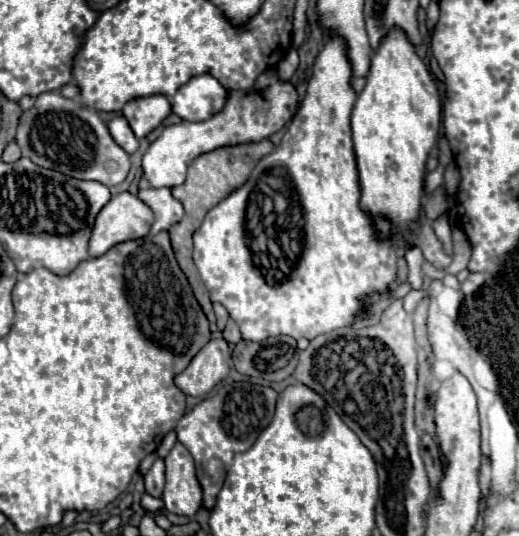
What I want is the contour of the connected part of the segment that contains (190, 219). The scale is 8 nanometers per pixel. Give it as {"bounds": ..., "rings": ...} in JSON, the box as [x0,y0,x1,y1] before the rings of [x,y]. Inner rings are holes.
{"bounds":[170,139,274,327],"rings":[[[264,139],[264,141],[260,141],[260,143],[248,143],[248,145],[234,145],[234,147],[222,147],[222,149],[214,149],[214,151],[210,151],[210,153],[204,153],[204,155],[200,155],[200,157],[196,157],[194,159],[194,163],[188,167],[188,177],[186,177],[186,181],[182,183],[182,185],[178,185],[178,187],[174,187],[172,189],[172,193],[174,193],[174,197],[184,205],[184,211],[186,211],[186,215],[184,215],[184,219],[178,223],[178,225],[172,225],[170,227],[170,239],[172,239],[172,249],[176,251],[176,259],[178,259],[178,265],[180,265],[180,269],[184,271],[184,275],[188,277],[188,281],[190,281],[190,287],[194,289],[194,295],[196,295],[196,299],[198,299],[198,303],[202,305],[202,309],[204,309],[204,313],[206,313],[206,317],[208,317],[208,321],[212,323],[212,327],[214,327],[214,323],[216,323],[216,317],[214,317],[214,311],[212,311],[212,301],[210,301],[210,297],[208,297],[208,293],[206,293],[206,289],[204,289],[204,285],[200,283],[200,277],[198,277],[198,271],[194,269],[194,259],[190,257],[190,253],[192,253],[192,235],[194,235],[194,229],[198,229],[198,225],[202,223],[202,217],[214,207],[214,205],[218,205],[232,189],[236,189],[236,187],[240,187],[246,179],[248,179],[248,175],[252,173],[252,169],[256,167],[256,163],[262,159],[262,157],[266,157],[270,151],[274,149],[274,145],[272,145],[272,141],[270,139]]]}

